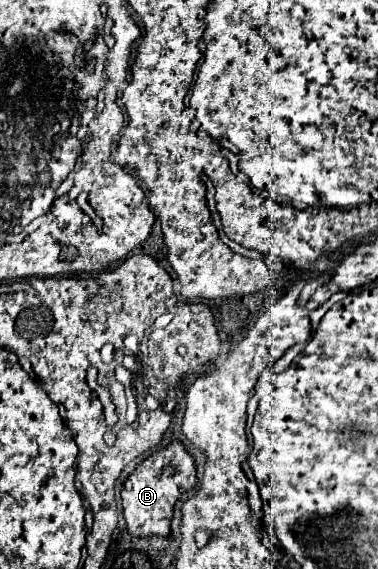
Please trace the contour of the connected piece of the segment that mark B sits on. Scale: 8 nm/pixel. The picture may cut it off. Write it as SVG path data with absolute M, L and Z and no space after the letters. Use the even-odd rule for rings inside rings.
M174 440L168 448L152 454L142 464L136 466L136 470L128 476L122 488L122 508L126 518L126 528L136 538L148 538L148 536L168 536L170 534L170 522L174 516L174 506L178 498L192 490L196 486L196 466L194 458L186 452L186 448ZM170 466L174 468L174 474L164 476L162 470Z

